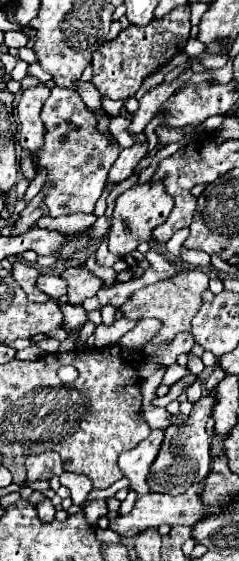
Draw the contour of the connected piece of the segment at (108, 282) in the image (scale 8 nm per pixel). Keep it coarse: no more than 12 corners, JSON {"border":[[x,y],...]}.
{"border":[[94,256],[86,260],[94,276],[102,278],[104,286],[116,284],[116,272],[102,268],[94,262]]}

